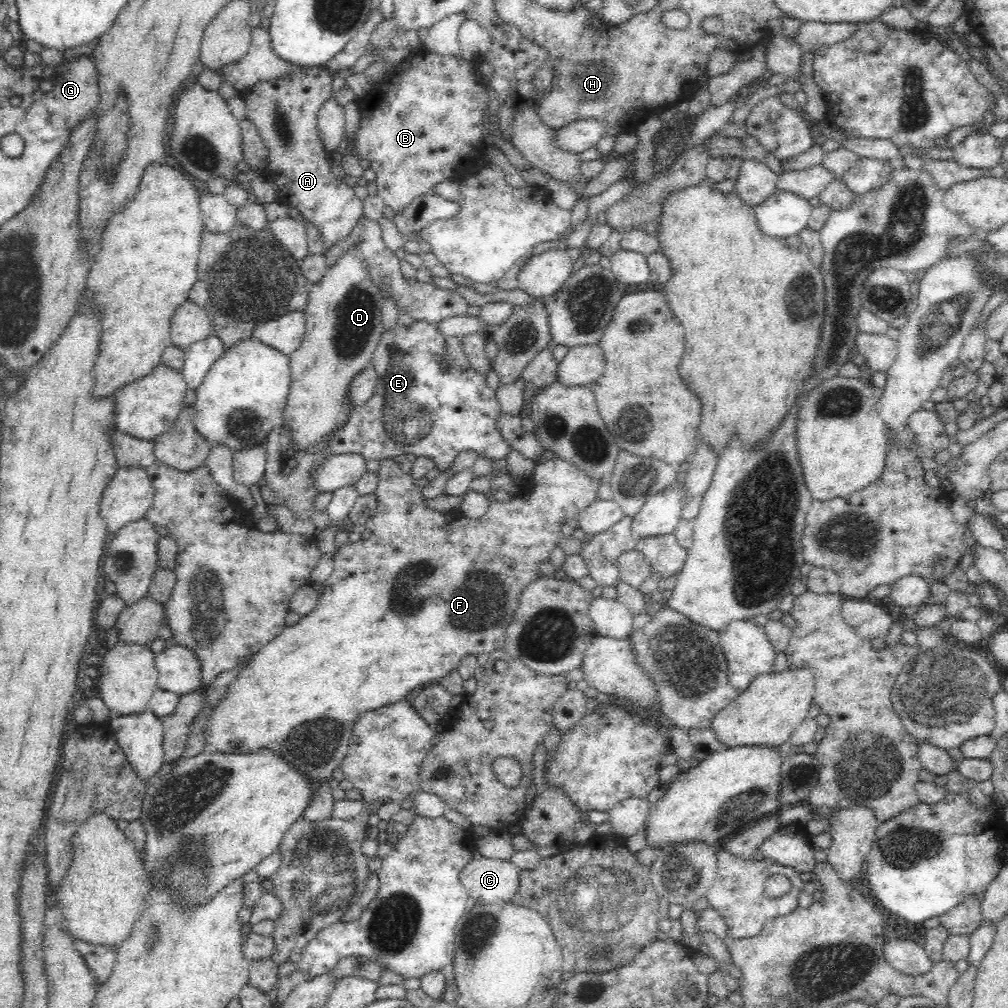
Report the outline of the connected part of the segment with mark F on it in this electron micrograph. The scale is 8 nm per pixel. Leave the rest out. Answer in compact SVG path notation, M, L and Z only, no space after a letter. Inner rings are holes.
M562 458L536 462L534 471L530 474L520 485L520 490L512 495L510 500L499 502L494 499L490 502L486 514L482 514L478 519L470 519L464 516L459 509L456 509L455 516L450 512L442 514L441 511L431 509L426 505L421 488L414 484L412 477L402 472L400 465L392 459L380 461L380 470L377 472L377 490L374 492L377 499L376 512L365 524L365 528L372 532L370 538L356 542L348 540L346 544L338 547L336 553L332 554L333 570L324 582L325 587L316 610L312 610L308 616L301 618L298 624L288 626L288 628L284 627L282 634L278 634L272 642L268 642L268 646L257 651L250 662L243 667L226 696L218 702L210 714L210 726L205 731L207 748L226 754L242 754L242 752L248 754L258 748L274 750L276 754L284 756L290 764L307 774L313 784L317 784L312 800L304 811L304 819L310 822L320 822L332 817L335 801L332 797L333 789L330 787L332 770L340 766L340 762L344 760L344 756L348 752L352 726L358 720L358 716L362 712L376 710L380 706L404 700L418 686L424 687L437 683L453 670L457 670L459 662L465 656L490 654L492 651L502 649L505 645L506 629L518 608L523 588L542 575L541 565L550 562L551 553L556 546L559 546L561 536L564 534L562 526L568 524L569 520L579 520L581 512L599 499L598 492L604 482L588 477L587 472Z

